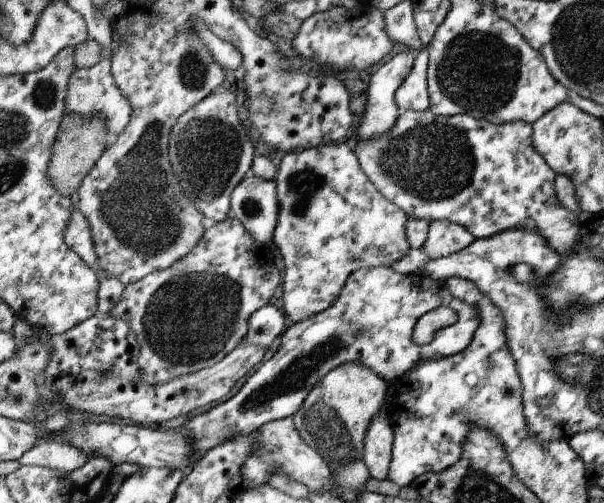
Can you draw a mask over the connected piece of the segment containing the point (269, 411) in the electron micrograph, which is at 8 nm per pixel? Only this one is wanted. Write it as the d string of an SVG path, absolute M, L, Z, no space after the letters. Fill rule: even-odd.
M387 266L361 268L358 274L354 274L354 278L350 278L350 282L345 282L341 296L328 310L304 322L293 323L285 333L281 334L282 344L278 351L244 382L238 394L234 394L230 400L218 404L209 412L194 416L179 430L195 444L193 457L199 460L202 454L222 445L225 441L230 441L237 435L254 434L263 425L293 417L314 388L321 384L326 374L332 373L338 366L344 366L346 362L358 362L362 366L370 367L370 370L381 375L388 384L392 384L397 378L404 377L410 370L416 369L421 362L428 362L432 358L453 357L460 354L462 350L468 349L480 326L481 311L478 310L478 306L470 306L468 302L462 302L443 282L421 273L398 274L392 267ZM440 306L449 306L455 310L459 319L456 324L438 330L430 344L418 346L412 340L417 322L426 313Z

